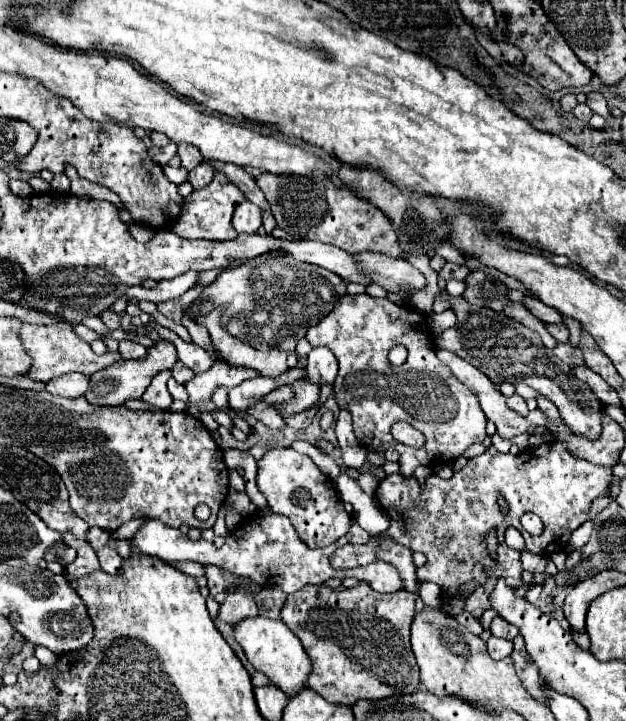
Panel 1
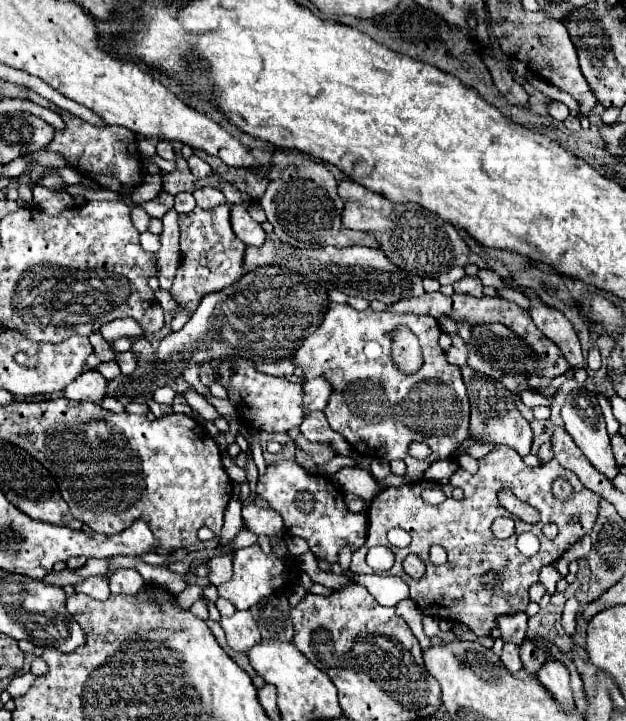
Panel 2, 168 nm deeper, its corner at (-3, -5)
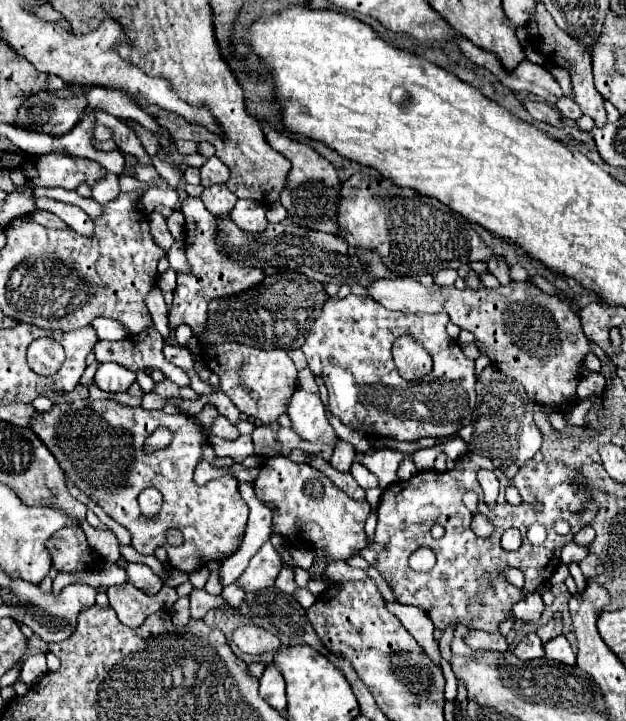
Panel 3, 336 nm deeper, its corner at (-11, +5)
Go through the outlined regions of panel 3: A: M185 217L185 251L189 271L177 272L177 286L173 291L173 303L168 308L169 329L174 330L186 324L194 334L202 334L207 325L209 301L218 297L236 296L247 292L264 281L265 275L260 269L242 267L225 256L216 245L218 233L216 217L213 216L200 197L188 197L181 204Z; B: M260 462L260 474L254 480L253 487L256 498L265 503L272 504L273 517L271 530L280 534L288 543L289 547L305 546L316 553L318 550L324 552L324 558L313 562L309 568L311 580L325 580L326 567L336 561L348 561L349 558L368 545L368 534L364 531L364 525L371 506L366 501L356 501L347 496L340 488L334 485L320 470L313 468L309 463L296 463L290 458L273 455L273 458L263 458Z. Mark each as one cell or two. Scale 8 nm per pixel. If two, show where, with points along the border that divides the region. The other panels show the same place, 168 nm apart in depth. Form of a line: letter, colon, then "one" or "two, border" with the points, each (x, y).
A: one
B: one

